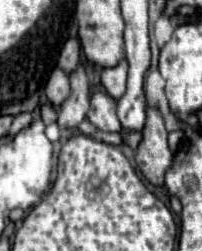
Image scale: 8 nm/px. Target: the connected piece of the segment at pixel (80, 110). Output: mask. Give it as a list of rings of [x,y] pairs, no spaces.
[[[78,64],[78,68],[70,72],[70,86],[72,86],[72,92],[68,100],[60,106],[60,116],[58,116],[60,128],[78,126],[88,114],[90,84],[88,84],[88,74],[86,74],[84,64]]]

